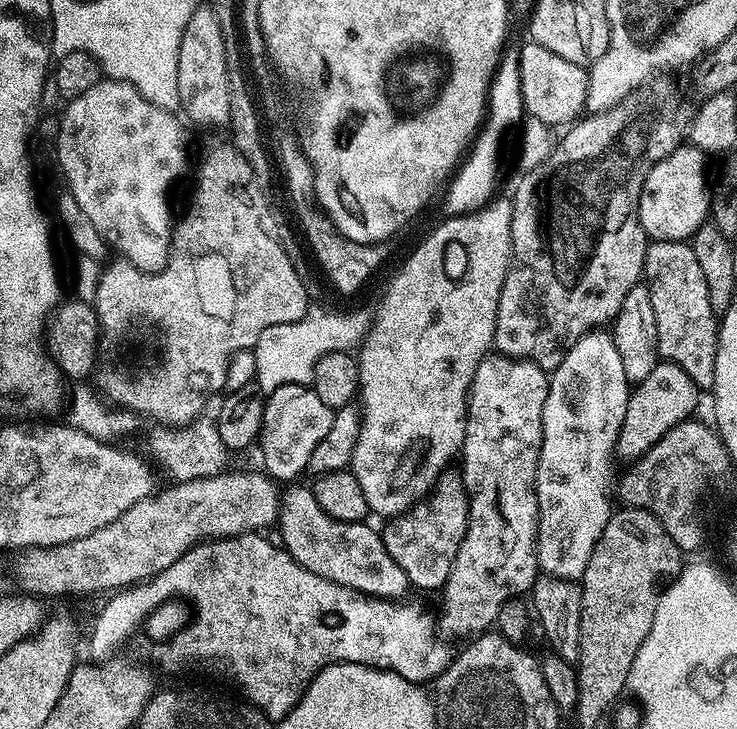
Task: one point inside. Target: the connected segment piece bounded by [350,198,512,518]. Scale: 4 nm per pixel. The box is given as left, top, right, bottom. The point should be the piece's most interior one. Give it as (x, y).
(416, 369)

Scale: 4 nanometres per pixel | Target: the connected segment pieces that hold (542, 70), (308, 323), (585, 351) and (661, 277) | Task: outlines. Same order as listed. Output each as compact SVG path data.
M528 42L520 49L520 93L528 116L538 118L549 126L568 126L585 111L588 72L581 65L566 62L566 58L558 58L558 54Z
M313 307L298 322L282 322L278 326L270 326L270 330L262 330L262 338L258 338L254 349L257 358L255 383L264 394L278 390L278 386L283 384L311 385L314 366L318 366L323 356L328 352L355 349L361 340L358 321L340 312Z
M593 330L578 338L570 346L565 357L562 358L561 364L550 372L546 402L542 406L542 446L538 458L538 470L536 471L536 505L540 511L536 534L536 559L539 567L547 575L556 576L559 580L579 581L583 577L586 562L590 562L590 554L594 550L602 530L606 530L606 522L612 517L614 505L608 501L608 479L612 476L612 460L614 461L618 430L622 426L622 418L626 418L626 402L628 401L629 391L630 383L626 371L623 370L621 355L618 354L613 333L608 330Z
M683 240L651 241L644 255L644 276L658 326L659 355L667 363L686 370L697 389L711 389L718 320L710 306L706 278L702 278L702 269L698 266L691 243Z

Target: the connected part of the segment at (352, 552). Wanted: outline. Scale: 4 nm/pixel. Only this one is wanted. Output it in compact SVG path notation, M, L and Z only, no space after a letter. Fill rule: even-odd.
M291 485L283 491L281 495L280 514L278 517L278 529L280 528L281 545L284 550L291 554L299 565L311 573L318 574L328 581L347 588L354 589L366 596L378 597L381 600L401 601L405 599L408 592L411 593L412 587L409 579L406 578L406 572L398 566L394 558L390 557L386 550L383 535L368 526L366 522L358 523L342 522L340 519L331 518L322 506L318 505L318 500L314 498L313 492L309 487Z

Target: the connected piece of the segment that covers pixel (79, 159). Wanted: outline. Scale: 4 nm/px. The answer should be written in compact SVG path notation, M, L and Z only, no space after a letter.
M102 78L86 94L67 101L64 117L59 117L60 132L56 136L55 163L60 163L68 179L66 188L94 222L98 234L107 240L121 257L137 264L144 272L158 272L168 260L172 246L174 216L168 213L168 187L184 172L188 152L184 149L181 117L167 108L150 103L126 82Z

